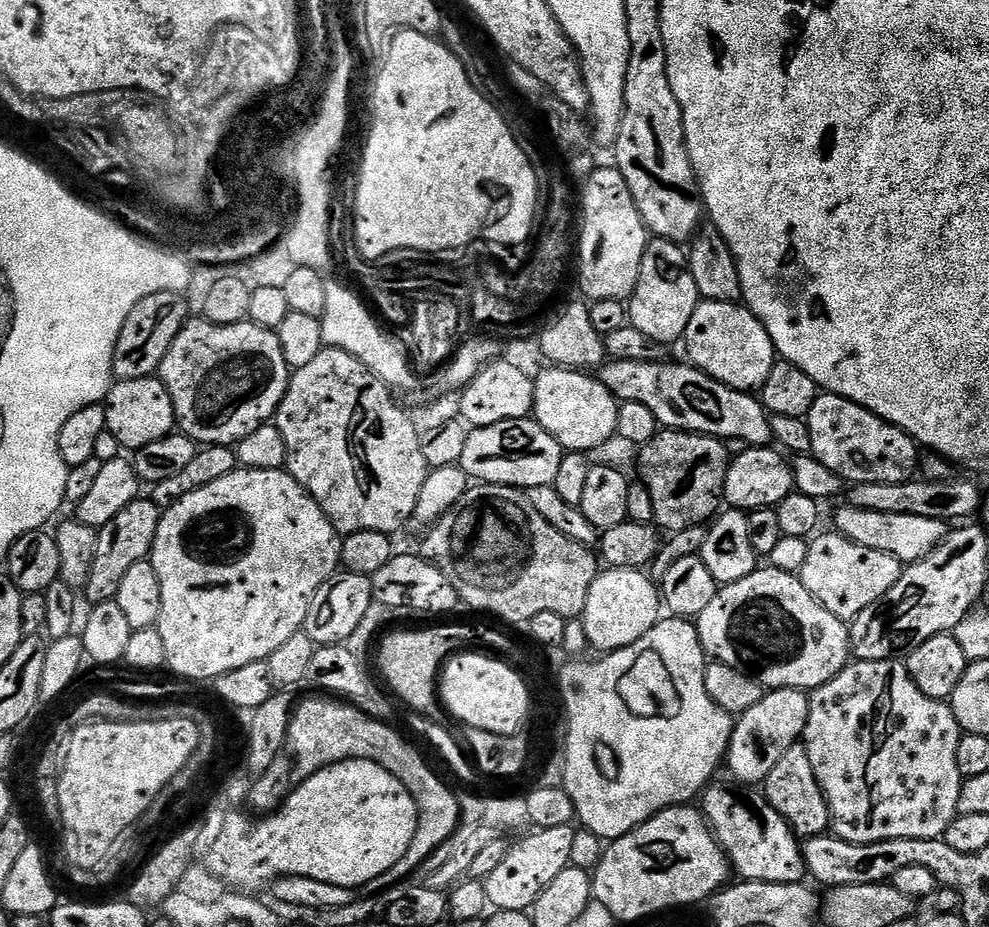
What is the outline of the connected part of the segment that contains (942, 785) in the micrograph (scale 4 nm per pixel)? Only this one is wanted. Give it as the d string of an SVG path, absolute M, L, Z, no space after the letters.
M903 659L856 660L843 668L830 682L815 689L808 698L808 721L802 737L806 754L810 754L810 766L814 766L814 778L824 791L828 803L831 831L840 840L855 844L873 844L883 840L939 840L958 815L958 798L962 794L964 775L958 770L958 742L961 738L960 723L954 718L954 710L948 700L935 700L918 690L914 678L910 678L908 665Z

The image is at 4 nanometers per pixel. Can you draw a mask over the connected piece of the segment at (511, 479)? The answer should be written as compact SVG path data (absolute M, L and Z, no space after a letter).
M534 418L507 420L494 422L494 426L473 428L470 439L462 449L459 466L473 481L527 490L555 485L564 454L560 443Z

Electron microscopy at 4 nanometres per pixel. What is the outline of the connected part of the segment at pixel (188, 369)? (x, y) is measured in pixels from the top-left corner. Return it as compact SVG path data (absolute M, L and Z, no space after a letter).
M192 318L185 324L178 338L174 338L174 346L170 346L166 358L160 363L158 379L166 386L174 402L176 422L183 435L200 446L235 446L242 438L246 438L246 434L254 434L258 426L269 423L275 417L288 389L290 369L273 329L251 322L215 324L203 318Z

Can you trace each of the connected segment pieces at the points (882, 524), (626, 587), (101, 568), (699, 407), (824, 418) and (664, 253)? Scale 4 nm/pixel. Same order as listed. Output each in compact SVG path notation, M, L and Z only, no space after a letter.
M851 506L843 507L836 512L835 531L848 540L898 558L904 566L926 558L926 554L934 551L950 531L949 525L938 518L922 518L918 514L882 514Z
M608 568L597 575L594 586L590 586L590 598L586 598L586 610L582 617L586 626L586 638L593 649L601 648L601 653L616 652L619 648L630 646L642 638L662 619L662 592L652 585L647 571L638 568Z
M137 498L130 502L130 506L126 506L126 510L121 510L115 518L106 522L106 526L97 531L94 566L90 569L90 578L82 589L83 595L88 595L89 605L115 600L118 586L122 586L122 578L129 572L130 566L151 557L161 515L162 510L151 498Z
M609 359L600 365L598 378L606 390L610 390L617 401L642 402L654 413L654 418L668 430L681 432L701 432L707 436L718 436L727 442L730 438L746 438L749 446L768 446L773 443L770 413L763 403L751 392L740 392L737 388L726 386L714 378L693 368L691 363L668 364L658 360L614 360Z
M833 392L817 395L812 409L807 417L810 438L812 439L811 455L822 462L822 466L830 466L841 481L849 485L865 484L866 482L902 482L913 479L918 468L918 445L912 437L907 436L898 426L878 418L870 410L850 402L845 396L835 396Z
M649 239L642 254L638 286L626 304L631 327L642 330L659 344L671 346L675 340L683 341L686 326L690 326L690 318L694 318L694 310L701 302L694 274L688 269L687 251L673 240Z

